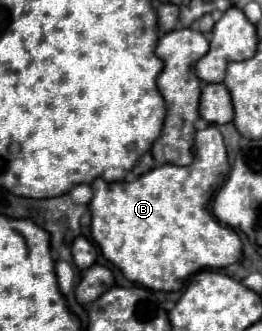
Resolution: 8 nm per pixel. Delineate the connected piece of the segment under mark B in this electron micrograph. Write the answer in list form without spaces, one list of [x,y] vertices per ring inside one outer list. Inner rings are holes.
[[[208,126],[204,130],[196,132],[194,138],[196,146],[196,158],[190,166],[172,166],[162,164],[146,174],[142,174],[134,182],[104,182],[94,180],[92,190],[94,198],[90,202],[90,234],[92,240],[100,246],[102,256],[112,262],[116,268],[122,270],[124,278],[140,284],[148,290],[164,290],[164,292],[176,292],[184,286],[184,282],[206,268],[224,268],[228,264],[234,264],[242,256],[242,242],[238,234],[232,228],[222,226],[212,214],[210,214],[210,200],[216,190],[216,184],[220,186],[228,174],[228,158],[222,134],[216,126]]]

